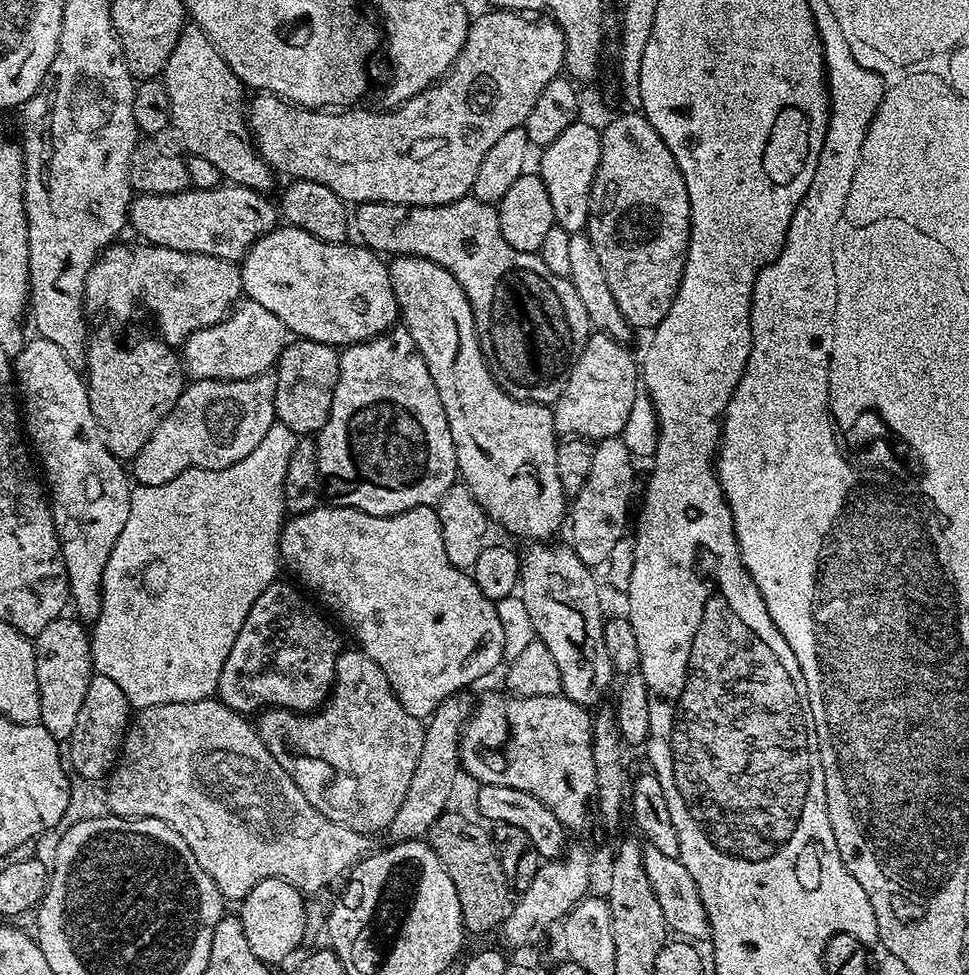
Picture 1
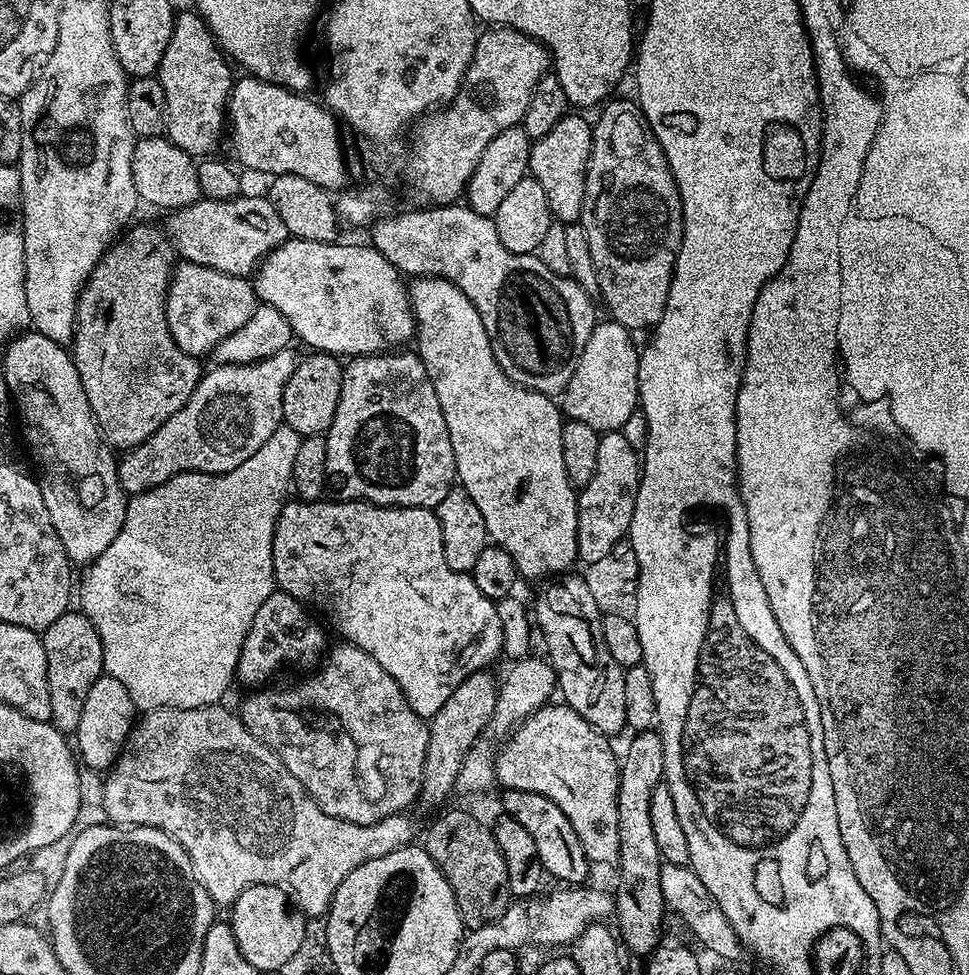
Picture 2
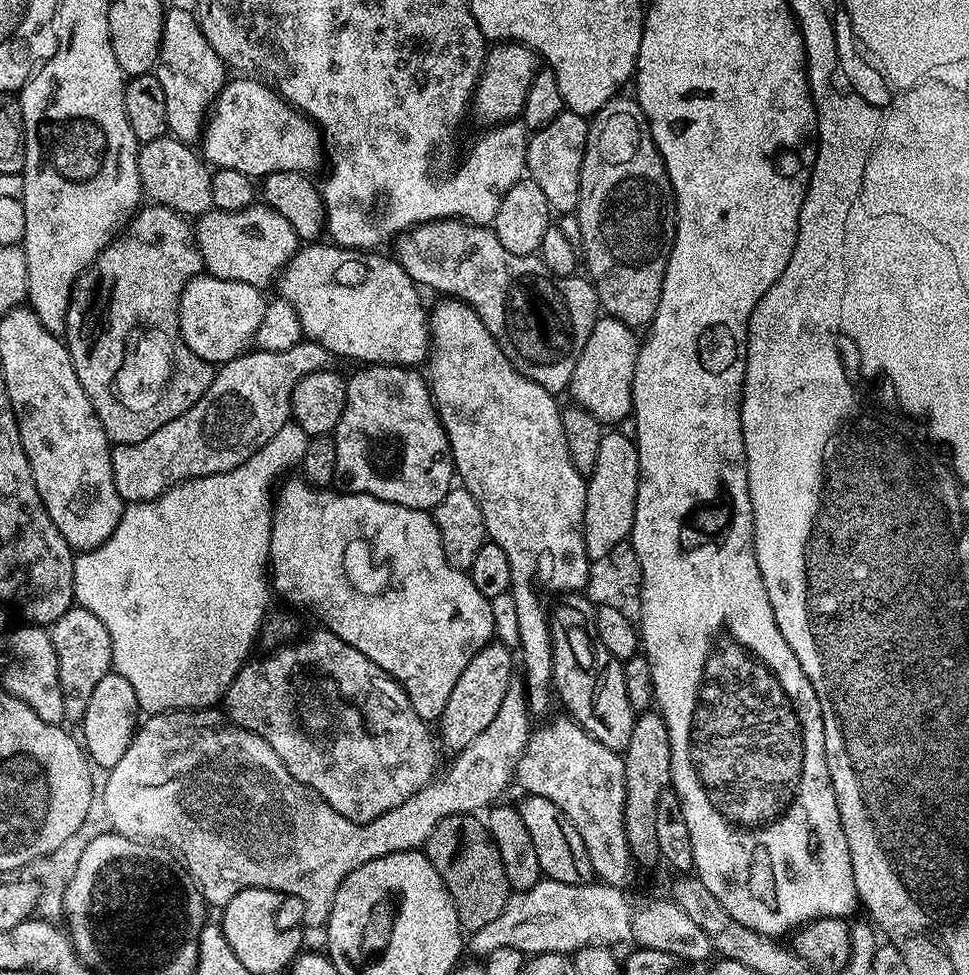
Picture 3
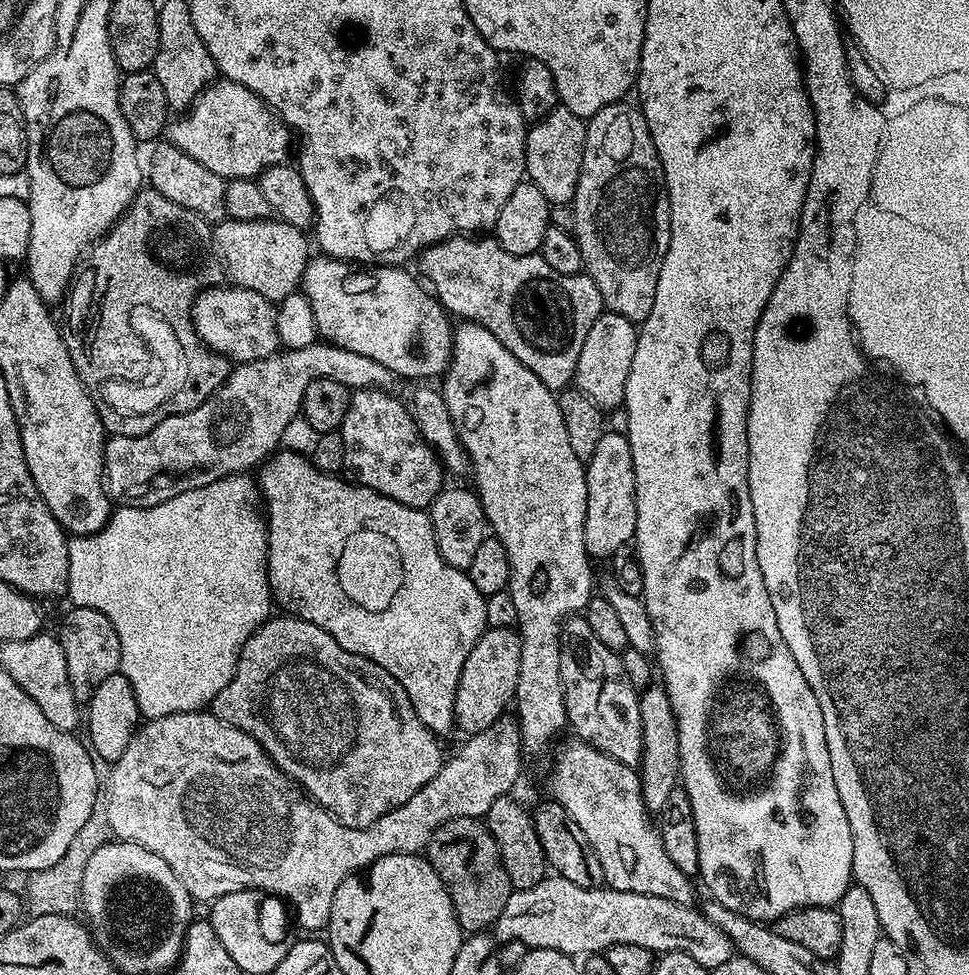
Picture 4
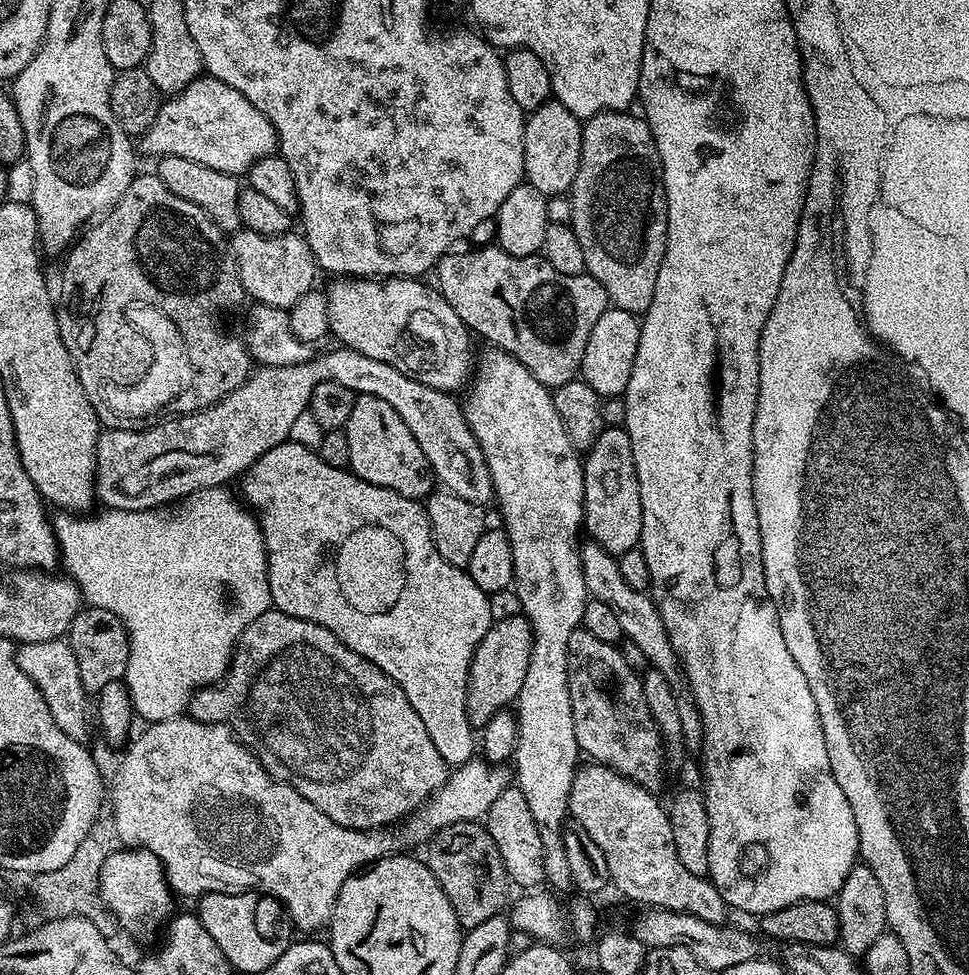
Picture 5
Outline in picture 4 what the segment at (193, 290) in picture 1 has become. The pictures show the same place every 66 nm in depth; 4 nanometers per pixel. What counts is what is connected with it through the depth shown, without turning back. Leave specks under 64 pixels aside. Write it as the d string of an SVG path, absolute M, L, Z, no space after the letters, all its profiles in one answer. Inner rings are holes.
M213 286L196 294L192 304L192 329L212 352L228 357L236 364L245 364L272 356L281 347L276 329L277 305L271 300L235 286Z

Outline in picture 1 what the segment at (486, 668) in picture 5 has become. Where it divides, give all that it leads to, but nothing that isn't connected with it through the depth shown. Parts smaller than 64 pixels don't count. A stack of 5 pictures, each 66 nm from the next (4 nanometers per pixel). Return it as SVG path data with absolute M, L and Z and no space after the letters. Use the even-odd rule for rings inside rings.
M468 692L456 693L444 699L428 718L418 763L410 778L406 797L398 808L390 826L386 830L389 843L417 840L425 837L427 832L441 814L449 807L449 800L456 786L456 776L460 774L460 742L472 715L474 698Z

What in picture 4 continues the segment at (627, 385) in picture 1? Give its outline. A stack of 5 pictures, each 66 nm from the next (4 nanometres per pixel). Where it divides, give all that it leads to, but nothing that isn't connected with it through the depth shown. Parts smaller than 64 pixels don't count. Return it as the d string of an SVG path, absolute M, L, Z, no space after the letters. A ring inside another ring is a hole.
M605 310L600 313L594 326L590 326L586 342L582 342L582 354L578 354L574 386L602 410L619 409L623 405L626 378L630 378L630 362L634 362L637 331L637 325L622 318L622 314Z

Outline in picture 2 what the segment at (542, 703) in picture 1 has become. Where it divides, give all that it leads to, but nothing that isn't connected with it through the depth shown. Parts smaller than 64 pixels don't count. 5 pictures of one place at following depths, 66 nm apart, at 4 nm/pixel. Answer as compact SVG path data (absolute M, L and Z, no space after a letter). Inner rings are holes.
M549 702L520 721L511 740L509 748L495 753L495 783L500 783L504 790L526 790L550 798L570 818L570 826L574 826L574 834L578 834L589 861L593 865L615 865L620 859L616 805L620 760L608 745L609 737L597 732L570 705Z

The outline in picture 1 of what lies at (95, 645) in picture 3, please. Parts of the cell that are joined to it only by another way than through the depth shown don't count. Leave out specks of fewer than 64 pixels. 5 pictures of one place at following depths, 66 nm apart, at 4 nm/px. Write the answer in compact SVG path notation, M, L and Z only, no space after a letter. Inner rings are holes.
M65 614L50 622L50 626L34 638L34 647L40 695L39 724L50 730L56 741L67 742L72 739L74 726L78 726L78 713L82 710L82 702L86 702L86 690L90 690L94 675L89 629L79 619Z

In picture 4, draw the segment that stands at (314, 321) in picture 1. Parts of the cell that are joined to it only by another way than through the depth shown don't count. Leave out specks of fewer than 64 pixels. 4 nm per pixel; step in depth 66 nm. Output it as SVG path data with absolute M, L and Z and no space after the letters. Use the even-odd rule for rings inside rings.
M323 254L309 259L306 270L304 271L304 278L302 281L302 291L305 298L308 299L309 306L312 307L312 313L316 319L317 333L327 343L337 344L339 348L346 350L354 350L354 354L363 354L365 358L374 358L374 362L378 362L382 366L386 366L386 370L393 372L397 378L404 378L409 376L410 379L416 380L412 382L424 382L427 376L436 376L436 378L443 377L444 373L448 371L449 364L452 363L452 330L454 327L453 321L450 322L449 313L445 312L440 301L436 299L435 295L419 279L415 280L404 266L361 266L353 264L347 260L335 260L333 256L325 256Z

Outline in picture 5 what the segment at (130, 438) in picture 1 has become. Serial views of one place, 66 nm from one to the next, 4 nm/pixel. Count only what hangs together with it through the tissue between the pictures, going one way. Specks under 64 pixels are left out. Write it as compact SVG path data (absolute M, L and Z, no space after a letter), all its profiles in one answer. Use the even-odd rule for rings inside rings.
M138 174L130 182L130 186L126 186L126 194L122 194L118 203L103 213L87 232L88 236L81 235L75 247L63 257L64 273L60 276L60 288L64 293L58 296L56 317L60 327L60 337L82 382L82 390L86 390L86 398L90 398L90 406L94 406L96 417L105 429L117 428L138 432L142 428L151 428L165 418L200 412L211 404L218 403L223 396L230 394L238 386L242 386L242 382L247 380L253 371L253 358L248 353L247 343L241 337L239 340L238 337L220 329L216 315L238 307L243 300L246 300L246 293L236 269L236 255L232 252L229 237L220 231L217 224L202 209L194 206L194 202L186 202L186 198L178 198L178 194L166 190L166 182L162 182L159 176Z

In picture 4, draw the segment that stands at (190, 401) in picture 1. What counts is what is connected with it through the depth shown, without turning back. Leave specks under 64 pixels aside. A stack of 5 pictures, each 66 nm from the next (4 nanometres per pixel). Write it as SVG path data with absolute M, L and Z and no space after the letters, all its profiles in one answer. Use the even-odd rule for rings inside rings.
M317 342L310 346L302 346L301 348L278 350L272 356L267 356L261 360L246 362L245 364L236 364L235 367L229 371L226 382L222 382L220 389L214 394L210 394L210 398L206 398L206 402L202 402L202 406L198 406L189 412L183 412L177 416L166 418L162 422L158 422L158 426L154 426L154 430L150 430L141 436L109 435L107 437L104 445L104 483L109 497L111 497L117 505L126 508L145 508L146 506L154 506L158 502L166 502L166 498L174 498L174 494L182 494L182 490L194 490L198 486L206 486L210 482L221 480L223 476L244 474L252 470L248 469L252 467L255 469L257 465L267 460L269 456L273 455L273 453L281 447L284 435L286 434L286 426L291 420L297 419L297 417L301 415L300 407L302 406L302 398L306 394L306 386L310 386L310 382L321 380L322 378L330 378L331 380L342 382L342 386L346 386L350 390L358 388L392 390L392 387L398 384L397 376L390 370L386 370L386 366L374 362L374 358L365 358L363 354L354 354L354 350L339 348L337 344L329 344L327 342Z

